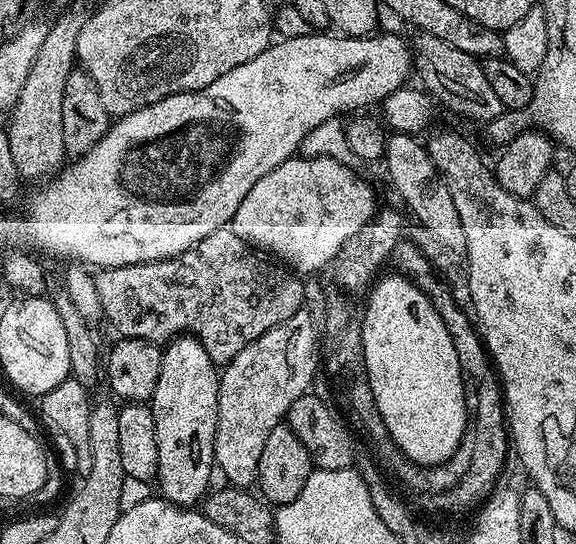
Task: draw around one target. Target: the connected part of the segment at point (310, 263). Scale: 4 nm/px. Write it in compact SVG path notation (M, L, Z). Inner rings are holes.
M303 154L282 162L274 170L270 170L266 178L258 178L258 182L250 186L250 194L242 198L242 206L238 206L232 219L232 232L238 234L238 238L251 244L253 248L263 250L269 257L283 262L297 273L305 274L304 272L316 272L319 268L327 269L338 250L342 250L342 246L346 246L346 242L350 242L350 238L354 238L354 234L358 234L362 226L370 223L378 211L375 190L362 177L355 176L348 167L345 161L335 160L329 156Z

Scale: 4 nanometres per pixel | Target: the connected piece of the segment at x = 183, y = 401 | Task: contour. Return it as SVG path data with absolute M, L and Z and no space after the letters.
M187 334L169 340L163 349L162 371L158 374L158 386L154 390L150 407L154 414L156 433L158 434L158 470L155 483L163 499L170 504L181 506L196 506L203 501L210 491L208 483L214 476L216 455L216 427L218 426L218 394L220 393L220 372L213 364L210 354L198 342Z

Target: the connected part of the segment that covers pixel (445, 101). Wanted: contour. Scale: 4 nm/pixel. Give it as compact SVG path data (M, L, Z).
M425 32L411 37L410 47L414 57L415 75L420 75L419 83L423 91L427 92L439 107L441 104L442 107L449 108L454 115L461 116L464 120L491 122L505 115L506 110L494 95L490 81L484 73L484 65L477 57L466 54L455 44L442 42L442 38L434 38Z

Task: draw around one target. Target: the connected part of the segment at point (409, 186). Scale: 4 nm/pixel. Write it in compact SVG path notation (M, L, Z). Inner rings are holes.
M392 132L384 142L382 165L384 164L389 178L392 179L393 190L400 195L399 203L407 209L410 216L412 211L411 219L426 226L426 230L437 235L446 246L450 246L450 250L459 253L464 246L464 227L462 222L458 222L454 198L450 198L450 190L446 190L446 182L434 166L427 147L416 140L419 139L407 132Z

